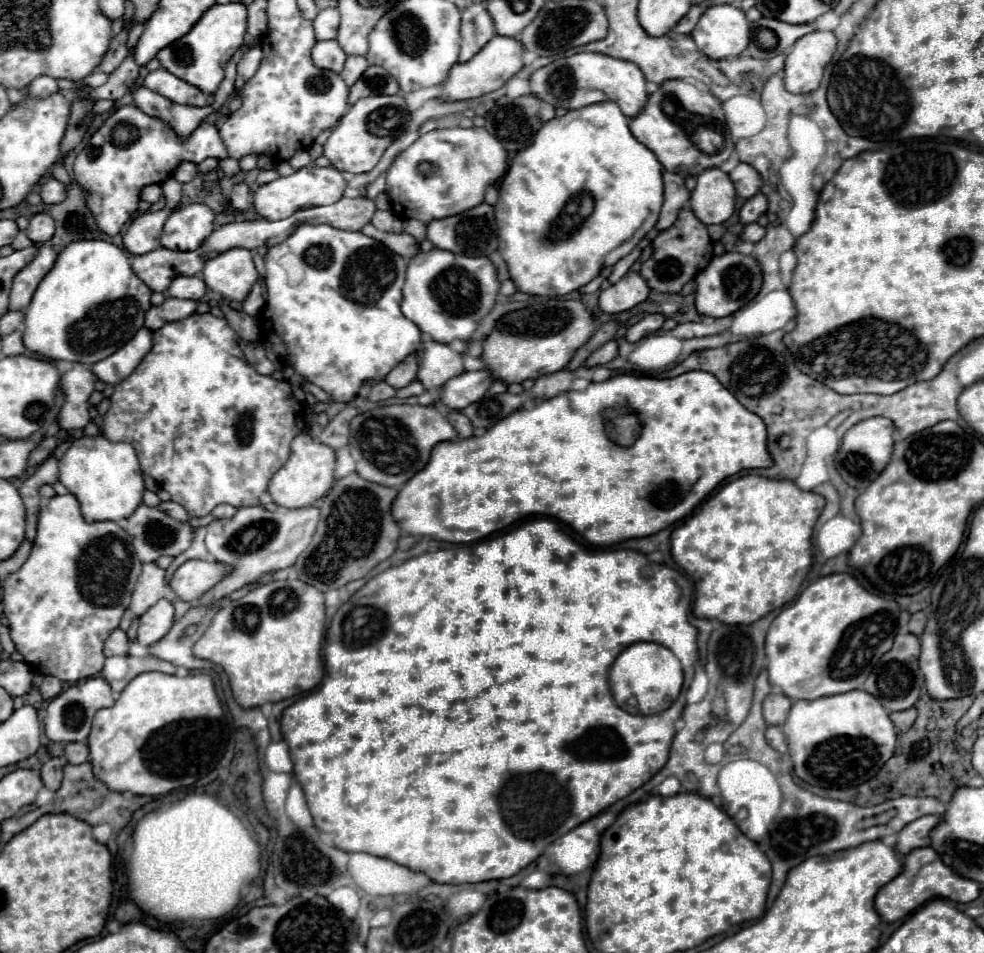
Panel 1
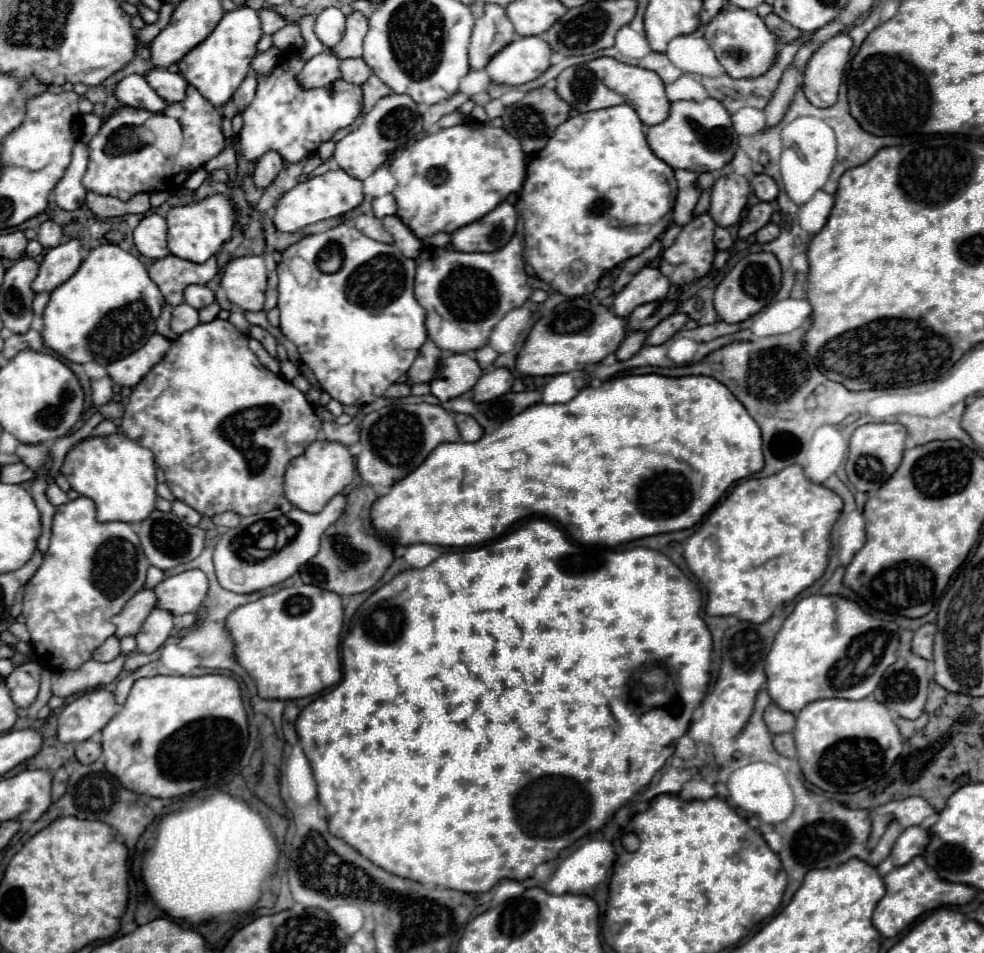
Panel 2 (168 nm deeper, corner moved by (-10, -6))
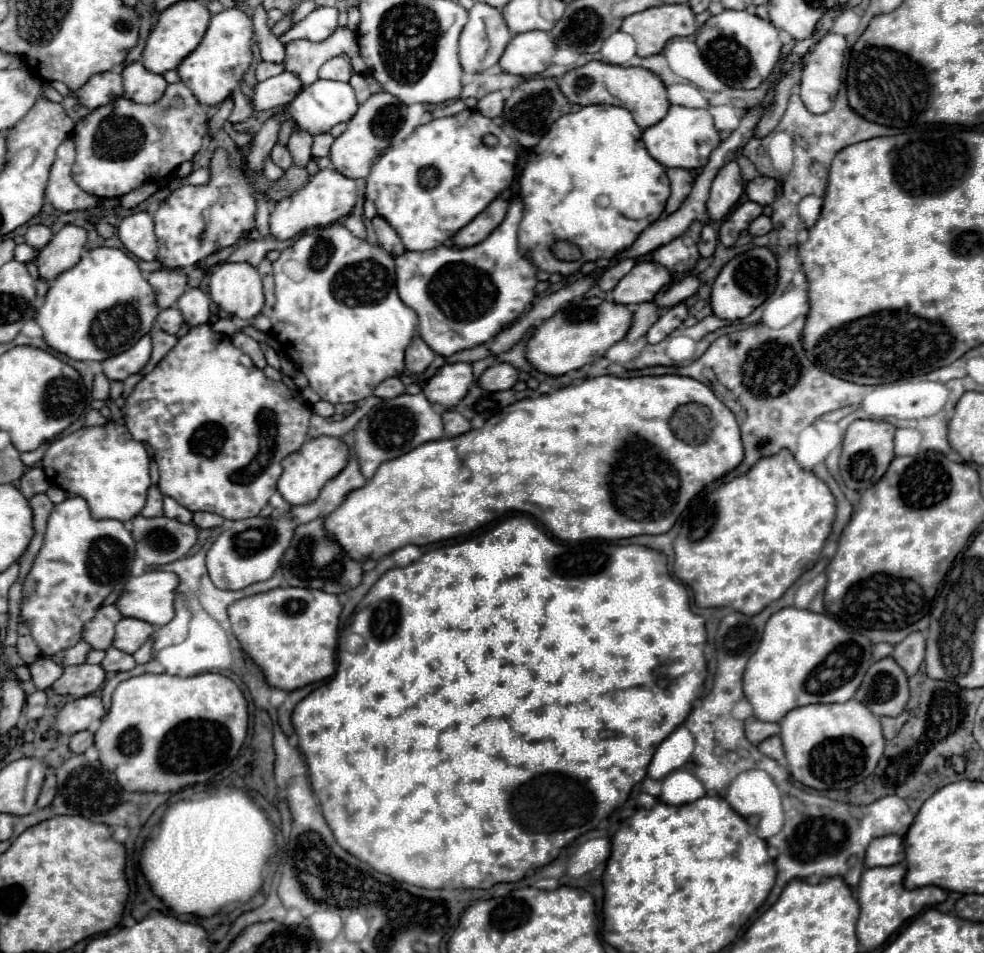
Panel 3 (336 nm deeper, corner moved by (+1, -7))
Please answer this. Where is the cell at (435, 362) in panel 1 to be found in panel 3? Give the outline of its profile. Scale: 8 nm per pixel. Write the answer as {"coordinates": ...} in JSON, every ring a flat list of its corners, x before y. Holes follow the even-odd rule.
{"coordinates":[[467,362,449,364,439,368,437,374,429,378,423,394,427,396,427,400,431,400,431,404,455,408,469,392,471,382,473,382,471,364]]}

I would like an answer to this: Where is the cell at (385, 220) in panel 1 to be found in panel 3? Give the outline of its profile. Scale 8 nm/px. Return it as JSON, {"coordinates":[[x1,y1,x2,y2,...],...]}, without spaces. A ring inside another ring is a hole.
{"coordinates":[[375,216,375,218,371,220,371,224,373,224,373,228,375,228,375,234,377,234,379,242,383,244,383,248,385,248,391,256,399,256,399,254,405,252,401,240,399,240,399,236,397,236,397,232,395,232,381,216]]}

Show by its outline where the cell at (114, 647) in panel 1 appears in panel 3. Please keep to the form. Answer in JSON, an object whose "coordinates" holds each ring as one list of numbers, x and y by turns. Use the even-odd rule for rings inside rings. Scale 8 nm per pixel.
{"coordinates":[[77,642,75,646,53,654,51,660,53,660,55,664,59,664,59,666,77,666,77,664,83,664,83,662,85,662,85,656,87,656,89,650,91,650,91,648,87,648,87,644]]}

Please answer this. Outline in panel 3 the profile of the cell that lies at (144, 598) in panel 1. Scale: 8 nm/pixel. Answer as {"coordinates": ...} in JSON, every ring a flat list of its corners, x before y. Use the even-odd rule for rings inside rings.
{"coordinates":[[103,606,97,610,97,614,85,622,81,640,87,642,93,650,107,650,111,646,113,634,115,634,115,624,123,616,115,606]]}

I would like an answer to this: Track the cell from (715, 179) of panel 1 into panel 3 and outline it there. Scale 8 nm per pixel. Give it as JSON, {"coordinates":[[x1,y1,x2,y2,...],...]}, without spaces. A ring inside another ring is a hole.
{"coordinates":[[737,162,725,164,719,174,715,176,711,184,711,196,707,202,707,212,711,220,723,220,730,211,735,207,735,202,743,194,745,182,739,172]]}

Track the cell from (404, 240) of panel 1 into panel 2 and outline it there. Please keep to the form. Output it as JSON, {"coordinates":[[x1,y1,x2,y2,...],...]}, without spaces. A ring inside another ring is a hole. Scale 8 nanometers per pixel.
{"coordinates":[[358,215,354,221,354,227,358,231,362,231,366,237,376,239,380,243,394,243,394,239,390,237,390,233,382,227,382,221,378,217,372,215]]}

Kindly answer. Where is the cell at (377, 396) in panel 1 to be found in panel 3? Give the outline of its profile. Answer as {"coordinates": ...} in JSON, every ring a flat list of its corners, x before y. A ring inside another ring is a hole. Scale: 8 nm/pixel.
{"coordinates":[[387,378,383,380,377,388,375,388,375,396,379,398,395,398,395,396,401,396,405,392,405,384,401,382,401,378]]}

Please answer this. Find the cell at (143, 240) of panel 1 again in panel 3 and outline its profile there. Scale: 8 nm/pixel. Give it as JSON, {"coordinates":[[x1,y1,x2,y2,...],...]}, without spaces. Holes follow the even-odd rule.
{"coordinates":[[147,212,125,216,117,228,123,246,141,260,155,260,157,238,153,232,153,218]]}

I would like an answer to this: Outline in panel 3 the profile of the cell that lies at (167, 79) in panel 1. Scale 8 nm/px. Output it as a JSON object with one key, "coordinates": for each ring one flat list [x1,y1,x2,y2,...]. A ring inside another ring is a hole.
{"coordinates":[[133,62,123,70,123,96,139,104,157,102,167,88,167,82,161,74,145,70,141,62]]}

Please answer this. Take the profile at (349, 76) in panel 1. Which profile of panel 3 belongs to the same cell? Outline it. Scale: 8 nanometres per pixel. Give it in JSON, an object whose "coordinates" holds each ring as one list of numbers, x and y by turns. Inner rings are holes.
{"coordinates":[[337,56,327,60,321,68,319,68,319,78,327,78,327,80,341,80,347,82,353,74,351,62,347,60,347,56]]}

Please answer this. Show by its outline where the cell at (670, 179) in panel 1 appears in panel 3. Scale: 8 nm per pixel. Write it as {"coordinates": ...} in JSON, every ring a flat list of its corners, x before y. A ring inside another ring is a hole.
{"coordinates":[[669,168,669,170,667,170,667,176,669,176,669,180,671,180,671,196,669,196,669,200,667,200,665,212,671,214,671,212,675,212,675,210,683,204,683,200,689,196,695,178,693,178,693,174,691,174,689,170,685,170,685,168]]}

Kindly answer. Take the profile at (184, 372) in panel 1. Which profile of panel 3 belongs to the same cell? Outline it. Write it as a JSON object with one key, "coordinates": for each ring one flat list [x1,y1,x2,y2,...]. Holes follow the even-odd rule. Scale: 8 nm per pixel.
{"coordinates":[[203,324,199,328,191,328,187,332,187,336,179,338,177,346,133,388,133,392,127,396,127,402,123,406,123,416,125,416,125,424,131,432,131,436,139,442,147,442,151,448,153,448,153,454,155,454,155,460,159,464,159,490,165,494,165,496,171,496,175,498,181,506,185,506,187,510,191,512,197,512,197,510,203,510,203,512,213,512,213,514,219,514,227,520,243,520,243,518,251,518,251,516,257,516,263,506,267,506,271,494,277,490,277,480,283,472,281,468,281,460,293,452,297,452,303,442,307,440,307,428,309,428,309,418,311,418,311,408,307,408,299,396,295,398,295,394,287,388,285,382,281,380,269,380,263,370,259,370,251,358,241,352,239,348,235,348,231,344,231,338,225,336,225,334,217,334,211,330,209,324]]}

